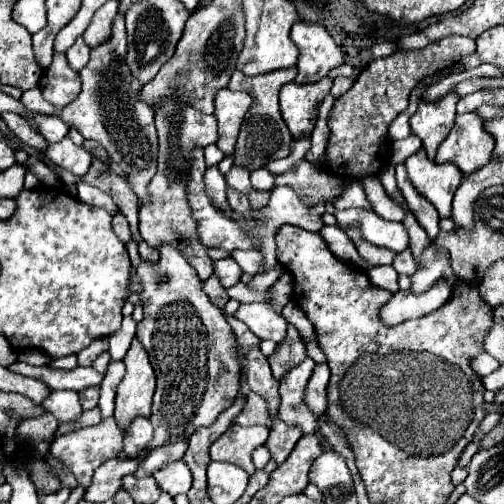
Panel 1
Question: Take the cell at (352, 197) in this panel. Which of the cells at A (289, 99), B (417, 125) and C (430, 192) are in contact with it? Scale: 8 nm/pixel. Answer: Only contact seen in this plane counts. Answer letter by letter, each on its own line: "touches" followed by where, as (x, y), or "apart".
A: apart
B: apart
C: apart

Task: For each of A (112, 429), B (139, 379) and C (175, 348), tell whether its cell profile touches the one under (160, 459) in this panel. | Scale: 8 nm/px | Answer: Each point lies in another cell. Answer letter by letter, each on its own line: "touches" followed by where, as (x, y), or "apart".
A: apart
B: apart
C: touches (159, 447)

